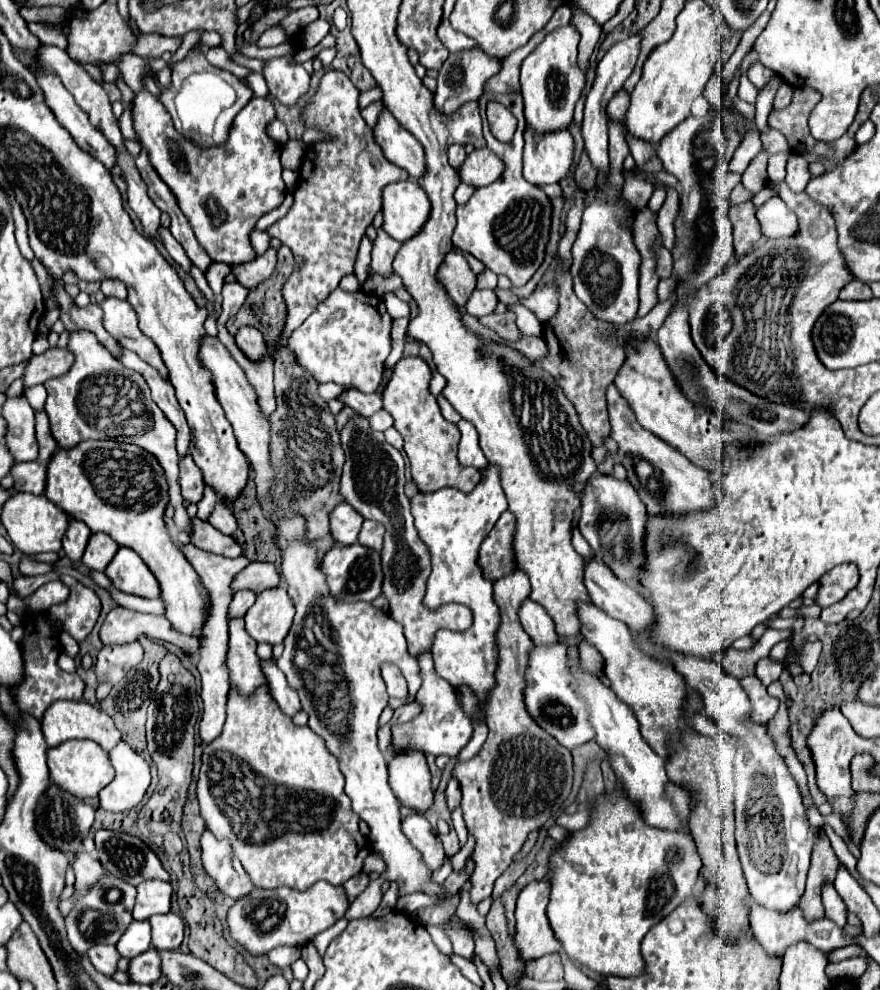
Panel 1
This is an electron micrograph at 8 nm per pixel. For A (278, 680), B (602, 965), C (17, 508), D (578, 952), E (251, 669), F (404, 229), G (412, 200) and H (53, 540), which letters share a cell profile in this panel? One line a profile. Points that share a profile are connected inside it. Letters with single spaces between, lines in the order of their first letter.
A
B D
C H
E
F G

